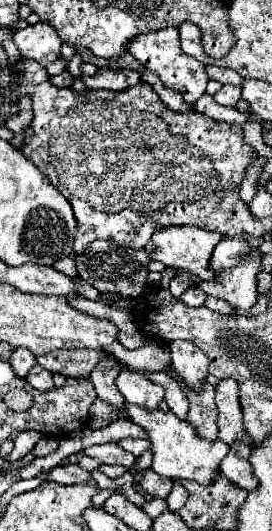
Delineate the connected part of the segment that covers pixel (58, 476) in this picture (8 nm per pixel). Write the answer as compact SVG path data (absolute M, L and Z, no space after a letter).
M62 464L62 466L52 468L46 480L54 480L54 482L58 482L58 484L70 486L70 484L86 482L86 480L90 480L90 478L92 478L92 474L86 472L86 470L82 470L80 466L76 466L76 464Z

